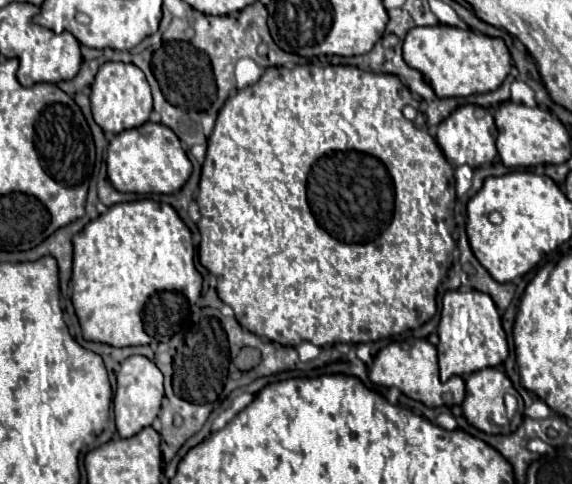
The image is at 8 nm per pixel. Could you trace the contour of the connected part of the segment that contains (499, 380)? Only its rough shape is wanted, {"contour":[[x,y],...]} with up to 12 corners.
{"contour":[[489,367],[467,377],[467,423],[489,435],[511,433],[509,377]]}

